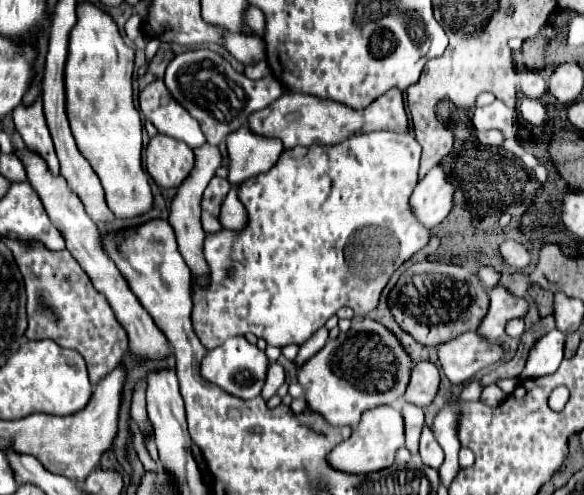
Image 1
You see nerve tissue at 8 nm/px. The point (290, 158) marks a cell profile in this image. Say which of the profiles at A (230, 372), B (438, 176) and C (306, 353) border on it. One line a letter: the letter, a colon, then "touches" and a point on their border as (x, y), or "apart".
A: touches (224, 340)
B: touches (413, 213)
C: touches (311, 336)

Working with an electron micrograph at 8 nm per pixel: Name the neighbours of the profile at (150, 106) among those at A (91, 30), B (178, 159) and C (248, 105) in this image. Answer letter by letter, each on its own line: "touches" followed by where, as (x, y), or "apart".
A: touches (140, 113)
B: touches (176, 138)
C: touches (184, 109)

